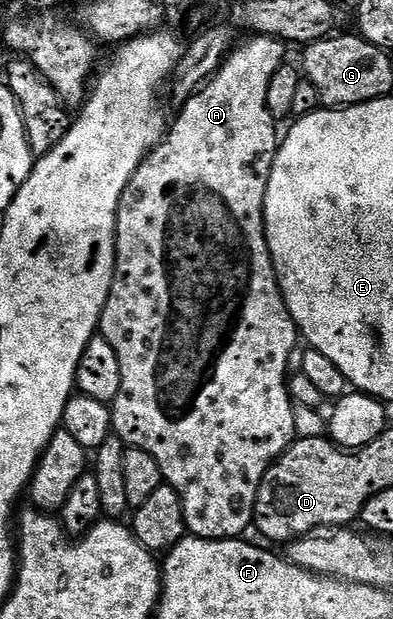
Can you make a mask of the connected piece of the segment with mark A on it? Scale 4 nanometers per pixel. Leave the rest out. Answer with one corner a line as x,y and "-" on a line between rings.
268,35
250,37
247,43
240,43
227,54
222,66
189,99
181,104
182,112
175,119
173,116
165,139
147,154
146,158
142,160
142,164
136,169
136,173
132,173
132,177
128,181
128,185
118,202
116,233
114,234
114,276
112,277
110,292
108,293
108,301
104,305
102,316
98,322
98,331
106,338
108,345
112,345
112,349
116,349
116,357
120,360
120,393
115,397
110,412
114,422
113,434
117,435
127,447
139,447
144,449
144,453
152,453
152,457
156,457
165,486
176,489
176,493
180,497
182,508
184,509
184,521
186,522
187,532
195,539
236,539
245,536
247,534
245,531
251,530
254,522
254,506
256,505
256,497
258,496
258,490
262,484
264,473
272,463
276,462
286,452
296,438
294,434
295,404
292,402
288,390
288,372
290,371
290,358
299,346
300,336
298,334
298,326
294,324
293,317
288,313
288,305
284,301
282,290
278,287
278,275
274,271
274,262
270,256
268,241
266,240
266,214
264,213
268,177
272,173
272,165
274,164
274,158
278,152
280,142
279,124
274,120
272,113
268,109
268,84
272,81
272,73
276,73
276,69
280,69
287,62
286,50
288,50
288,47
283,40
272,39

